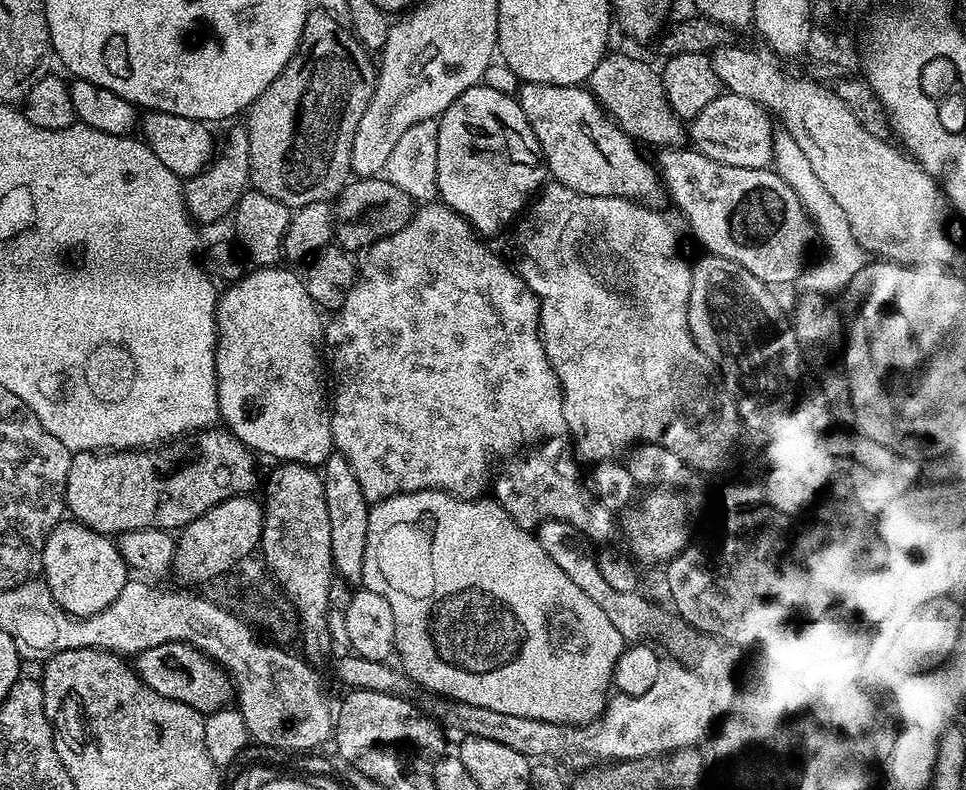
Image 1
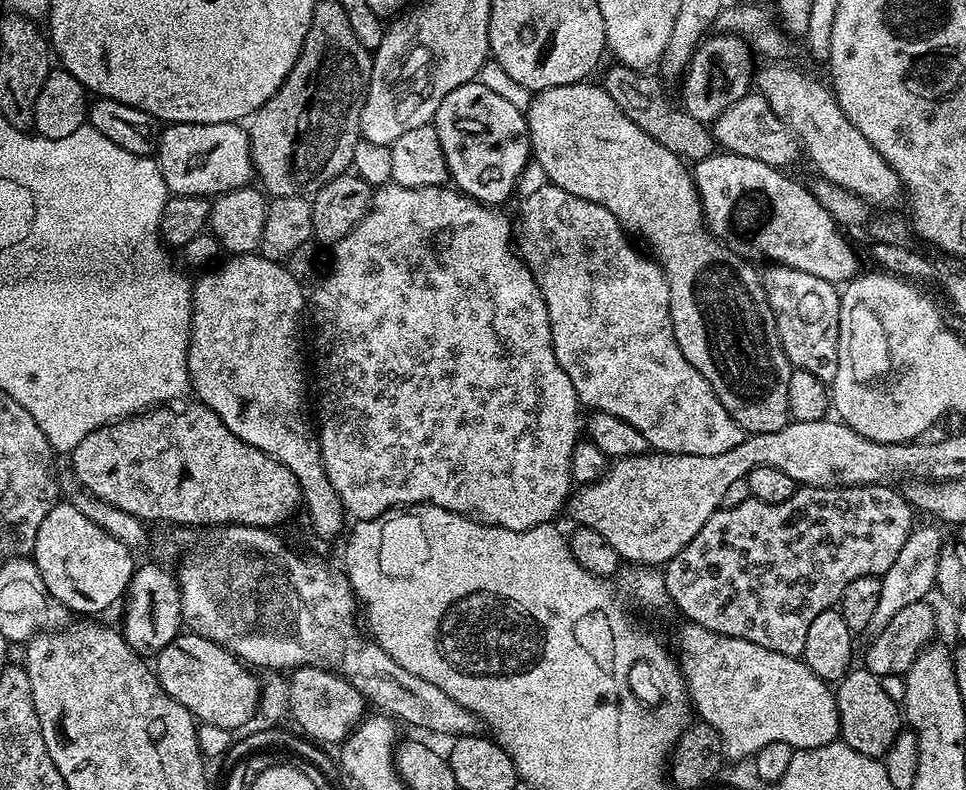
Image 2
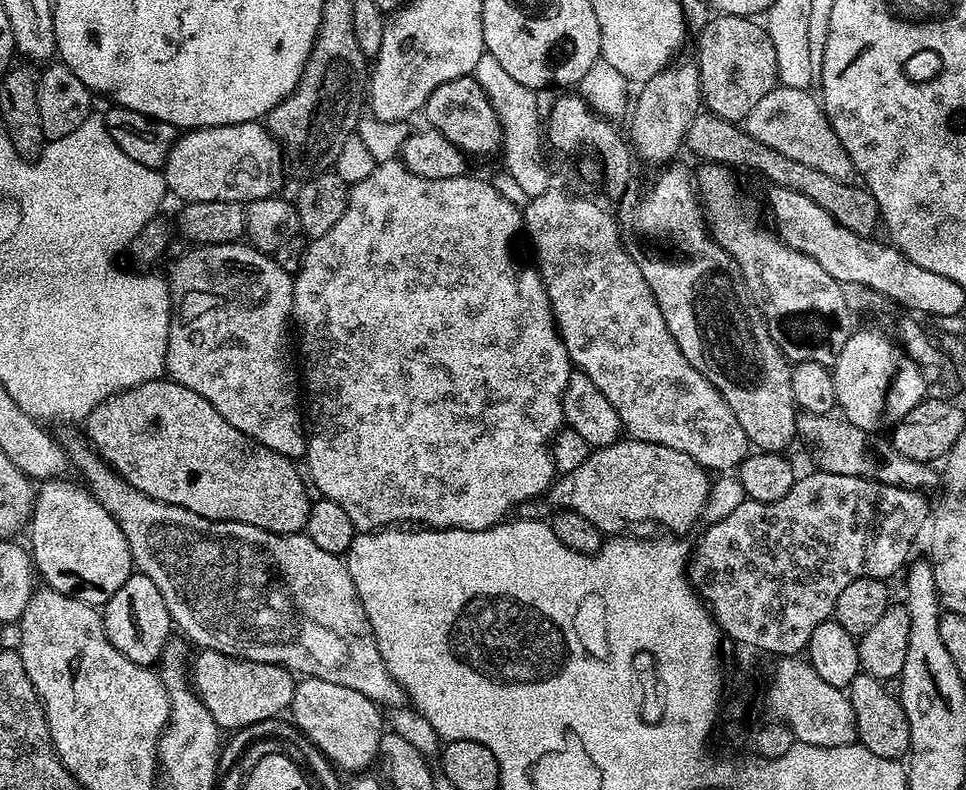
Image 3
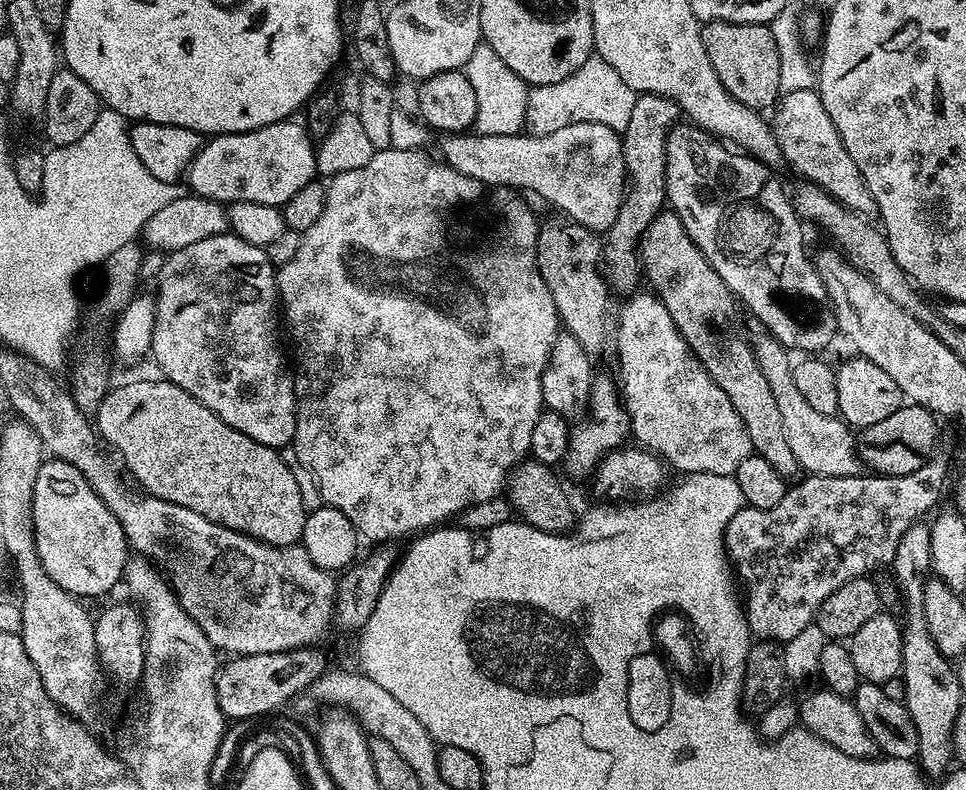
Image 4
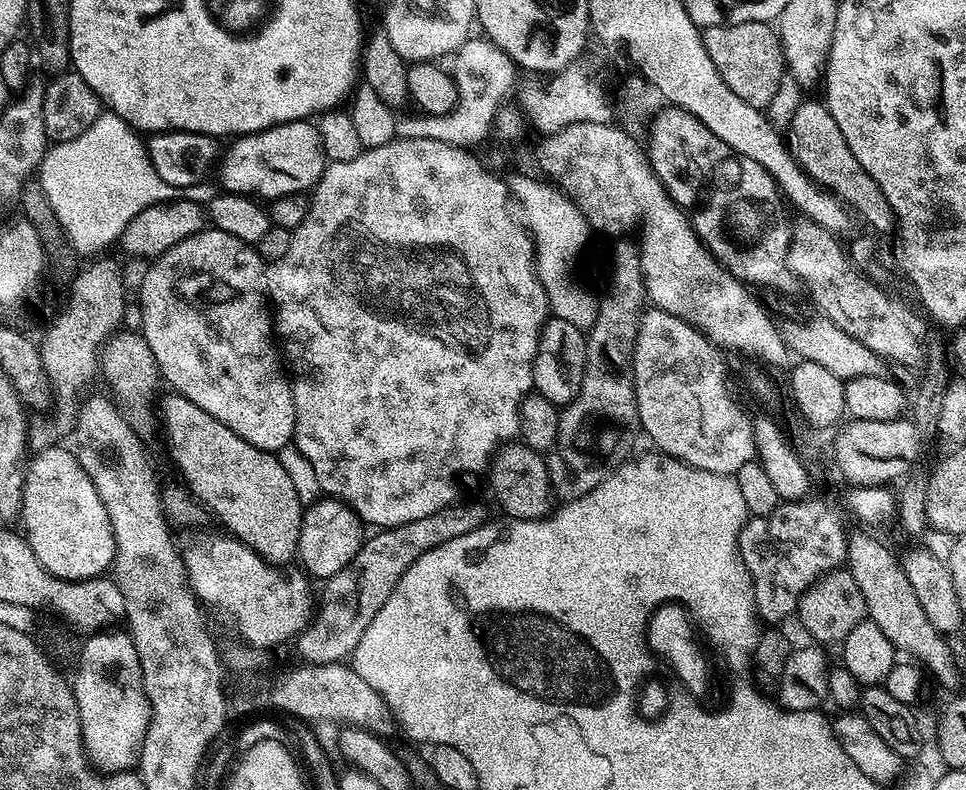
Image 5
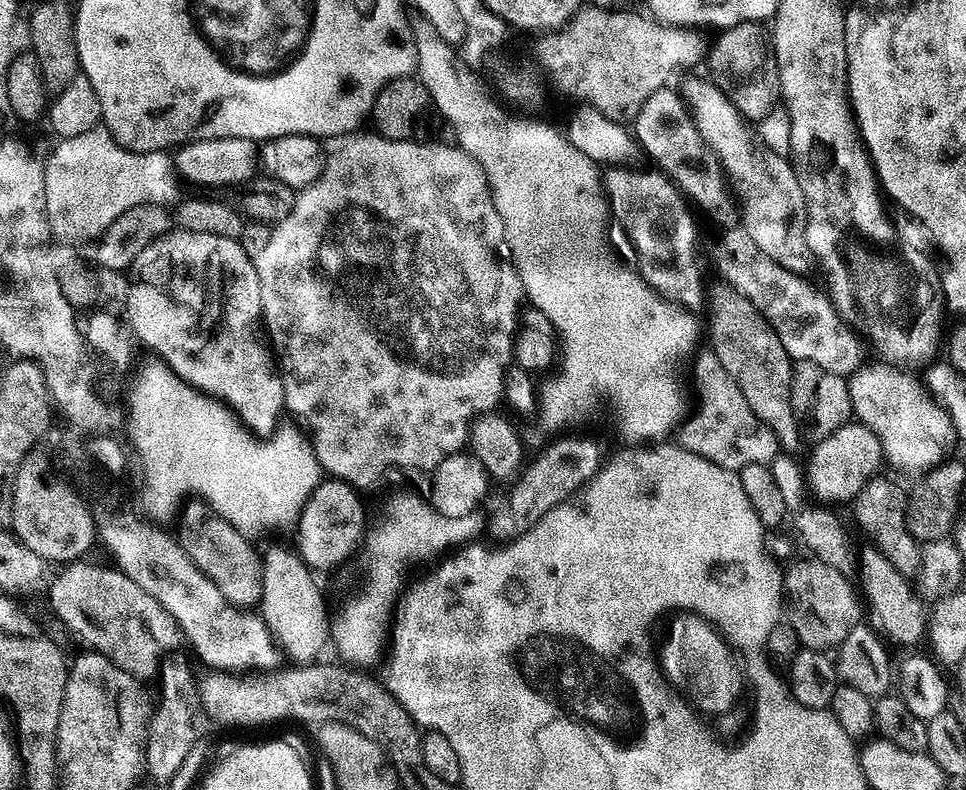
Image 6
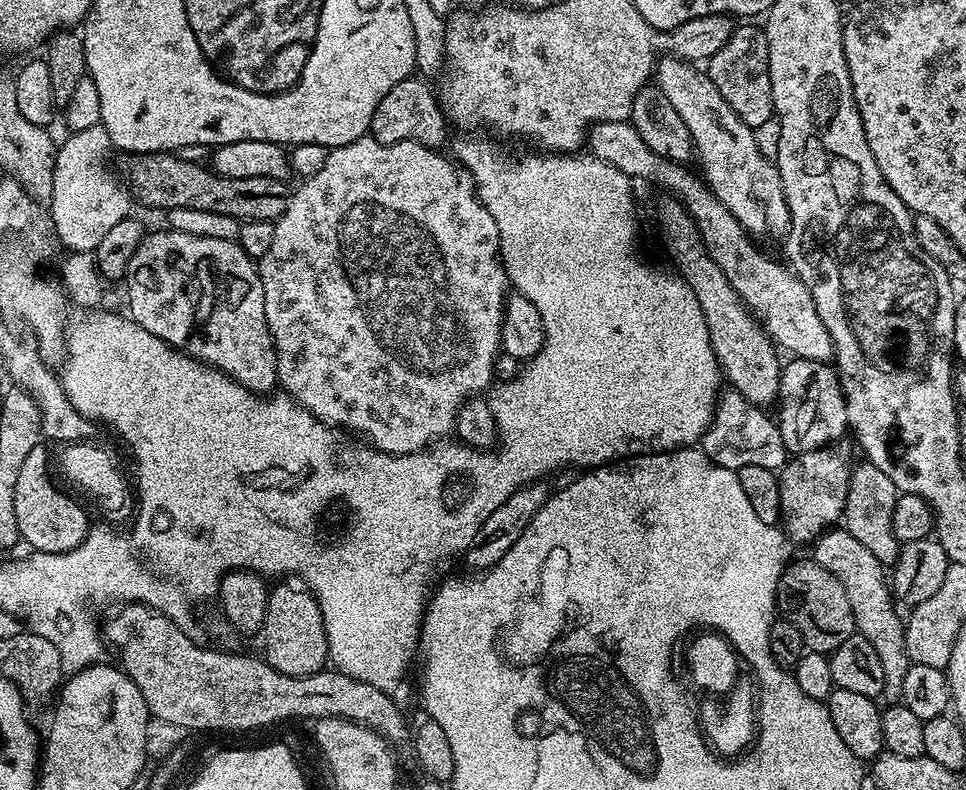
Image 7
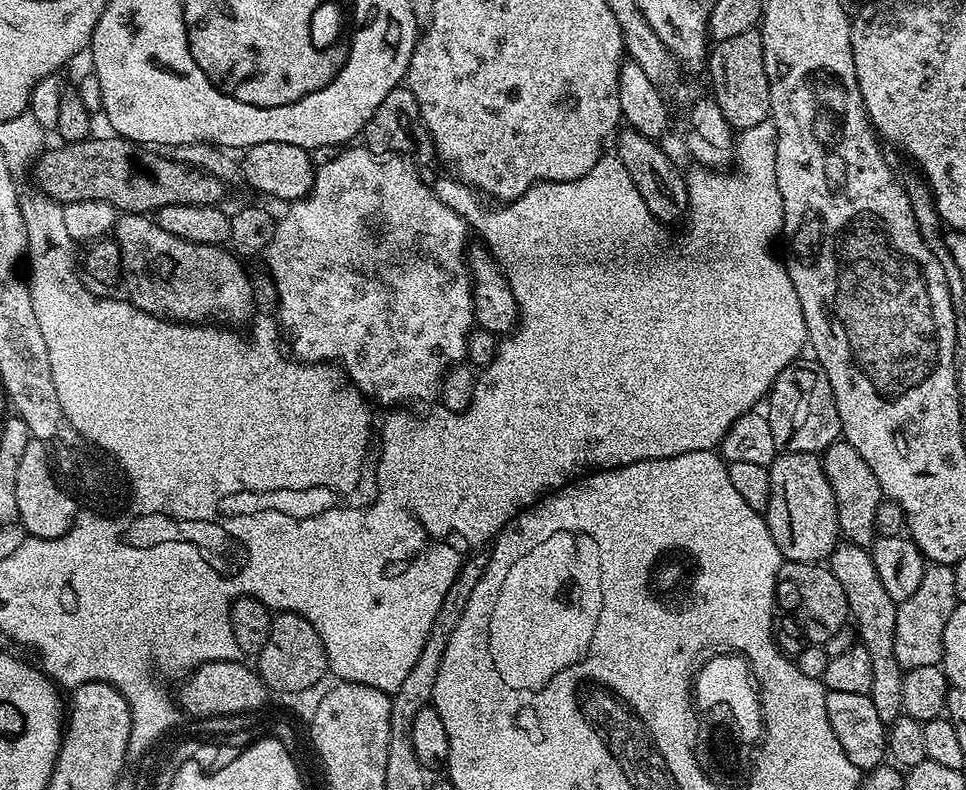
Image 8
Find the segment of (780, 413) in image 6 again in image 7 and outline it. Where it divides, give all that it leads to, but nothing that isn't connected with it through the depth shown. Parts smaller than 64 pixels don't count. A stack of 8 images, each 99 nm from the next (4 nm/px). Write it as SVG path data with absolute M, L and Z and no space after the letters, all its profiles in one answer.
M660 195L662 196L656 200L656 224L660 227L664 248L668 251L669 258L676 263L675 271L679 279L688 284L698 298L698 306L706 318L708 341L712 344L716 361L720 364L723 379L727 383L729 380L732 383L729 385L735 391L741 392L751 404L775 405L780 395L782 367L777 345L765 331L763 323L758 322L743 298L736 293L734 286L730 286L726 274L718 270L718 262L710 258L698 226L694 218L690 218L686 206L677 196Z

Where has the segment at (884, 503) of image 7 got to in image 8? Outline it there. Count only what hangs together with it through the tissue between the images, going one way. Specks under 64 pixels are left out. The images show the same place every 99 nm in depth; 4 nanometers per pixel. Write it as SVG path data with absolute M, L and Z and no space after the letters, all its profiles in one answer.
M843 438L835 440L822 453L820 466L826 474L826 482L830 482L830 490L834 490L838 526L843 539L861 546L871 545L876 536L874 514L878 514L878 506L882 499L878 478L874 478L874 470L866 466L866 458L862 458L862 454L858 454L858 450L854 450L854 446L850 446Z

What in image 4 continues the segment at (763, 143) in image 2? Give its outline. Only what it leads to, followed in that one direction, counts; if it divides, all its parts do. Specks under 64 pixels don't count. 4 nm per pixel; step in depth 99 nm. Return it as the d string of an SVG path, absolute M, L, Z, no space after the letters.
M806 90L783 93L775 105L771 119L772 132L779 144L780 155L809 183L815 183L853 212L870 214L875 211L873 196L865 185L862 172L846 151L837 127L823 106L819 91Z

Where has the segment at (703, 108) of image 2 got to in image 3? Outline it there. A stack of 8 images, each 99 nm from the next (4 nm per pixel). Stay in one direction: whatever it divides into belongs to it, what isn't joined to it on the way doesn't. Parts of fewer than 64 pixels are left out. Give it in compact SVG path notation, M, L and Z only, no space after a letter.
M713 15L698 33L694 59L700 68L700 98L713 116L744 122L754 106L778 85L778 58L763 23L746 16Z

